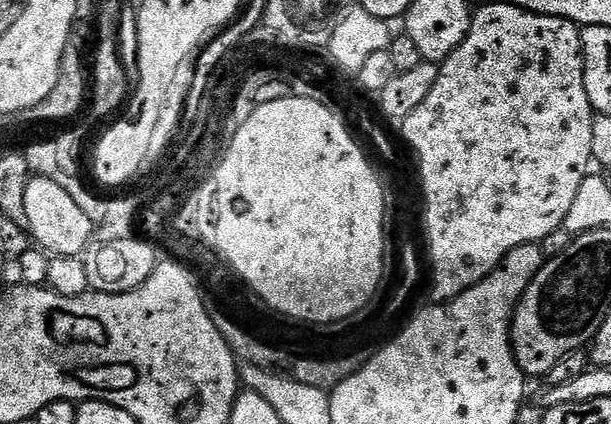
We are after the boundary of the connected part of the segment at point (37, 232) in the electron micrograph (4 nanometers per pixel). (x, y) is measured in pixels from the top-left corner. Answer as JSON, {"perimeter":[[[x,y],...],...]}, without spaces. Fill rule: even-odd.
{"perimeter":[[[40,174],[38,178],[29,179],[24,186],[24,219],[26,228],[32,231],[32,236],[37,245],[43,251],[52,256],[80,256],[93,243],[92,224],[93,217],[86,214],[86,210],[82,210],[82,206],[78,206],[78,202],[74,202],[74,198],[70,194],[66,194],[66,190],[62,190],[62,186],[58,182],[49,180],[47,176]]]}

